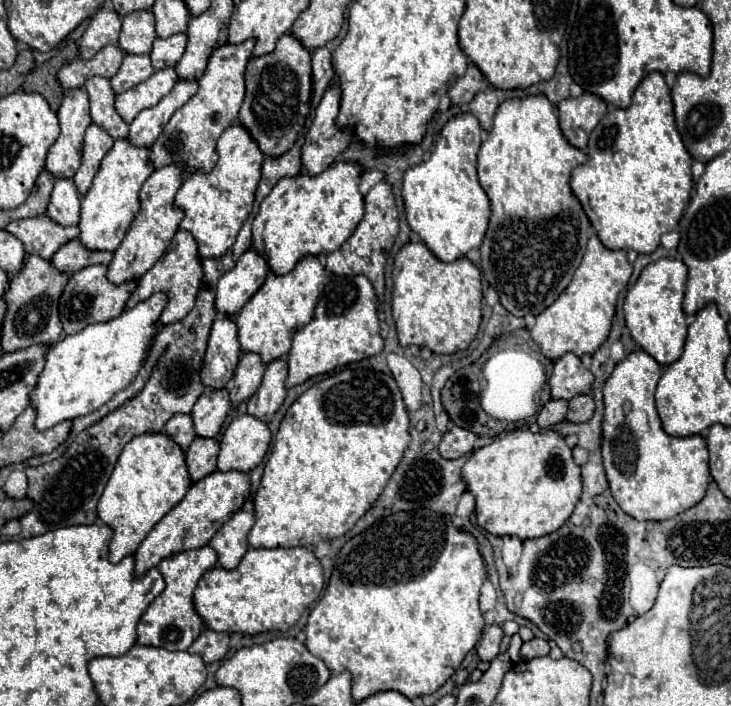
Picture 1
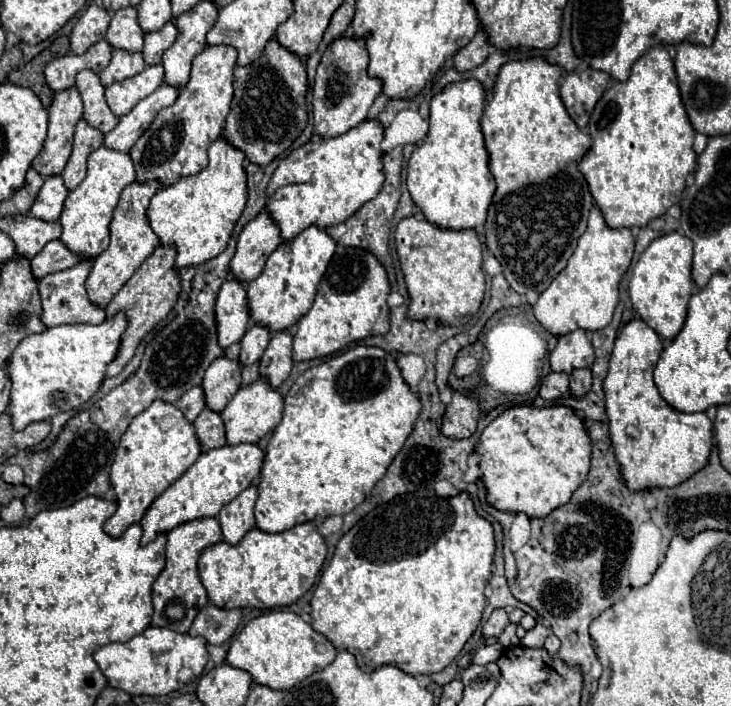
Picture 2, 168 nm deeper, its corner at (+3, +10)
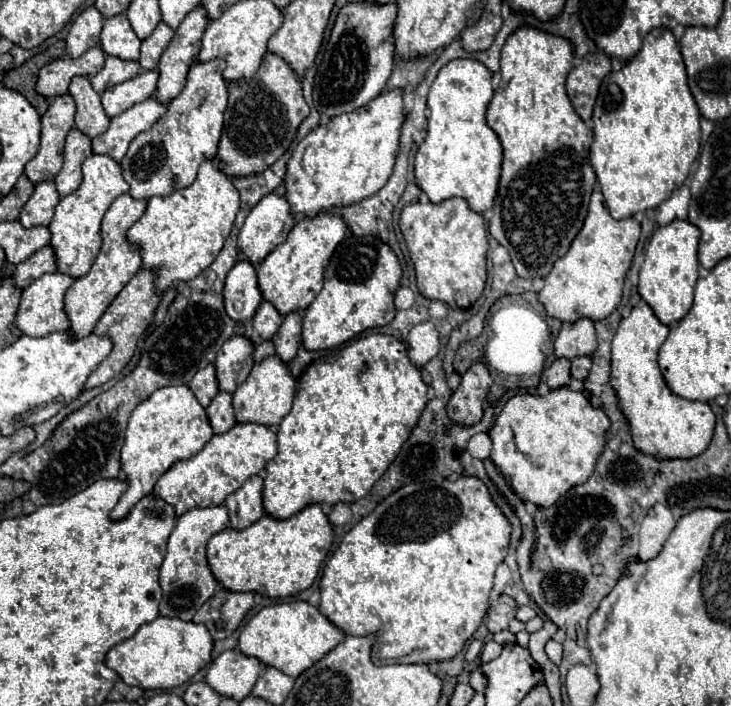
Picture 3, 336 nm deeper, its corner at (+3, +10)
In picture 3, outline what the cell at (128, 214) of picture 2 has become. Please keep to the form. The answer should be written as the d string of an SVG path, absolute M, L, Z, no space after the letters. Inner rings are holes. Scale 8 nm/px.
M124 193L106 211L106 215L102 219L102 249L100 249L100 255L96 257L92 269L84 277L76 279L76 283L66 293L66 313L70 317L70 323L72 323L70 329L72 329L74 337L86 337L94 331L102 313L108 309L108 305L114 301L114 297L122 291L122 287L142 267L140 247L132 245L128 241L126 233L142 217L142 213L146 211L146 203L148 203L146 199L134 199L132 195Z

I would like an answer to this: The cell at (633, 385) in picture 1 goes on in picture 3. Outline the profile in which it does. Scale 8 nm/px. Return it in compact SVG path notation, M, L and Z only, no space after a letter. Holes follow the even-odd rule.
M648 305L642 307L634 307L632 313L620 321L618 331L612 339L612 373L610 373L610 383L616 391L618 397L618 409L620 413L626 417L628 425L630 425L630 433L632 433L632 441L634 447L638 451L642 451L644 455L656 457L656 459L694 459L700 453L706 451L706 447L712 441L714 435L714 413L710 409L708 403L700 403L700 401L686 401L682 397L676 397L668 385L664 383L664 377L658 369L658 351L662 347L662 343L666 341L670 329L666 325L662 325L654 311Z

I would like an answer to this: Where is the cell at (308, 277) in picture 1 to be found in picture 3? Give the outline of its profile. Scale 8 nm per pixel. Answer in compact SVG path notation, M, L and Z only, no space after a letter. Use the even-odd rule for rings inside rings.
M320 213L312 219L298 219L294 229L290 231L288 239L278 245L258 267L258 285L262 291L262 299L272 303L272 307L286 317L288 313L302 313L312 301L314 297L320 293L322 289L322 281L324 281L324 269L334 253L334 249L338 247L338 243L344 239L346 235L346 225L342 223L342 219L338 215L328 215L328 213Z

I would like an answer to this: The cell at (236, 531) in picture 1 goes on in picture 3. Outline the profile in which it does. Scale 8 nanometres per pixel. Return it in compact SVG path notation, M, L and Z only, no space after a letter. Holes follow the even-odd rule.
M254 475L238 491L234 491L232 495L226 497L224 505L228 509L232 529L242 531L264 515L262 485L264 485L262 477Z

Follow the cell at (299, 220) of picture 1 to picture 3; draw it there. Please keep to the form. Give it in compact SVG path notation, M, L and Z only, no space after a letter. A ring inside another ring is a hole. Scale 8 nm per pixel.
M392 89L392 91L384 91L382 95L372 99L368 109L356 109L356 113L344 113L344 115L334 117L334 119L326 121L324 125L312 129L312 133L308 133L296 145L290 161L286 163L284 197L290 203L292 215L304 215L304 217L312 219L332 207L354 205L366 197L376 195L386 185L388 177L392 175L402 123L404 123L402 91Z

